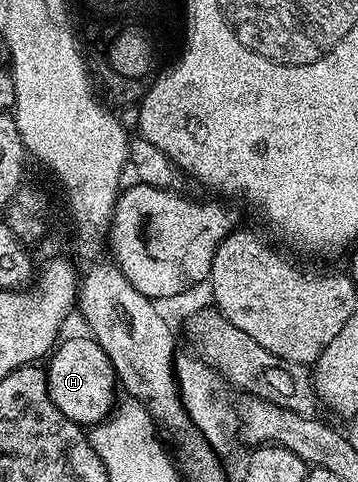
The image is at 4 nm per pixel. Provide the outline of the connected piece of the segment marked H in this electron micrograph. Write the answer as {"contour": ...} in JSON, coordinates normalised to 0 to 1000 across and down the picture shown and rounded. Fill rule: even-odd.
{"contour":[[[251,697],[182,701],[142,726],[126,751],[137,822],[148,830],[148,838],[159,838],[159,855],[193,863],[193,871],[204,871],[226,886],[251,888],[285,876],[318,849],[327,830],[327,824],[321,826],[321,809],[327,811],[321,766],[304,739],[293,739],[293,722],[282,722],[282,714],[271,714],[263,701]]]}

